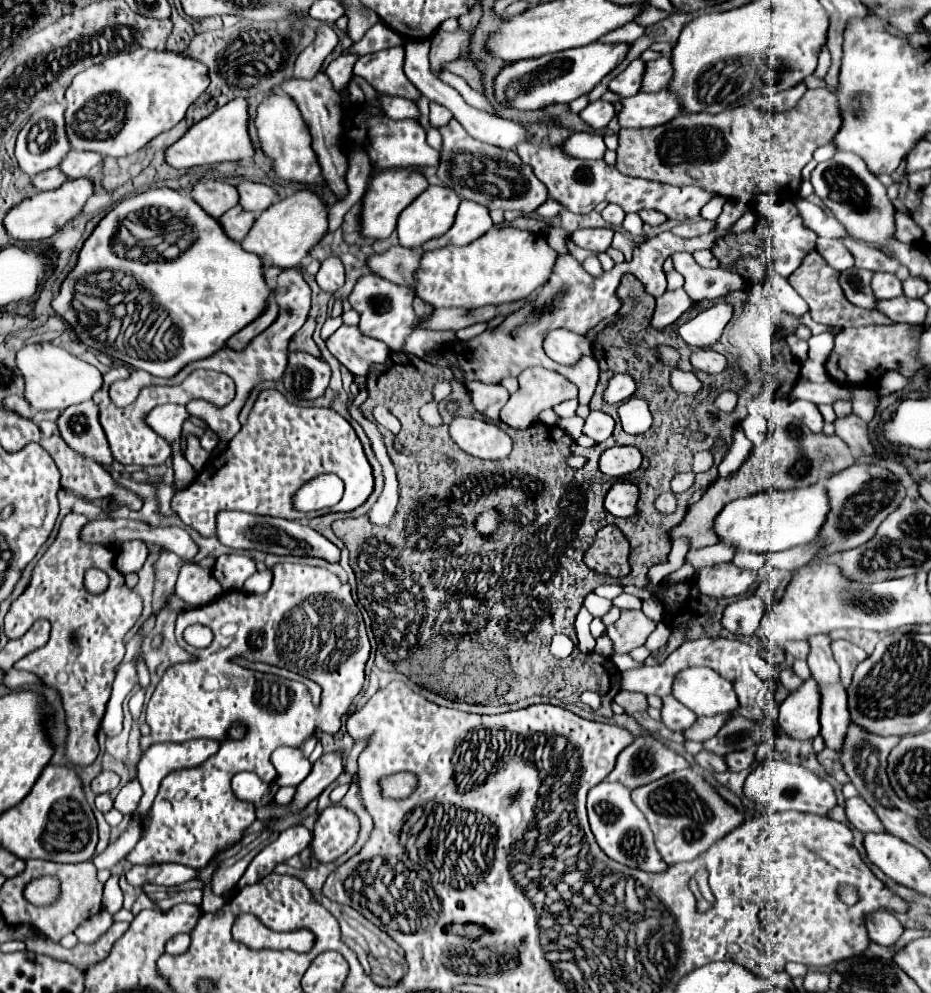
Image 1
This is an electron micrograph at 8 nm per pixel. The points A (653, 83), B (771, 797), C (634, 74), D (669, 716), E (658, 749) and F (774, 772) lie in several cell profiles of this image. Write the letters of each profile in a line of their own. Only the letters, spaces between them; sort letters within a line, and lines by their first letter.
A
B F
C
D
E

